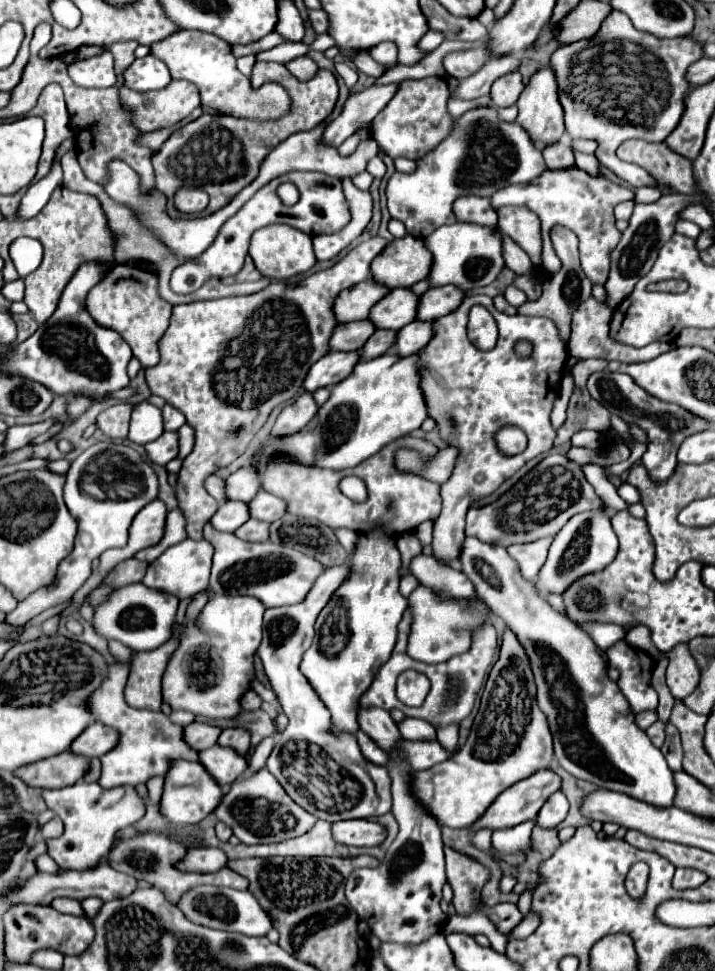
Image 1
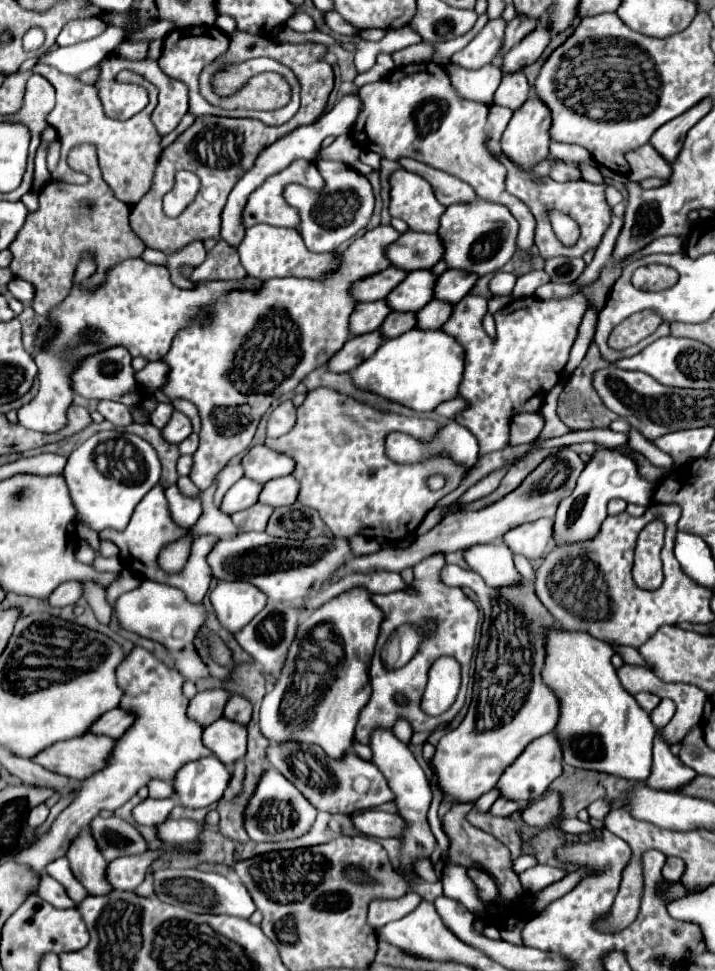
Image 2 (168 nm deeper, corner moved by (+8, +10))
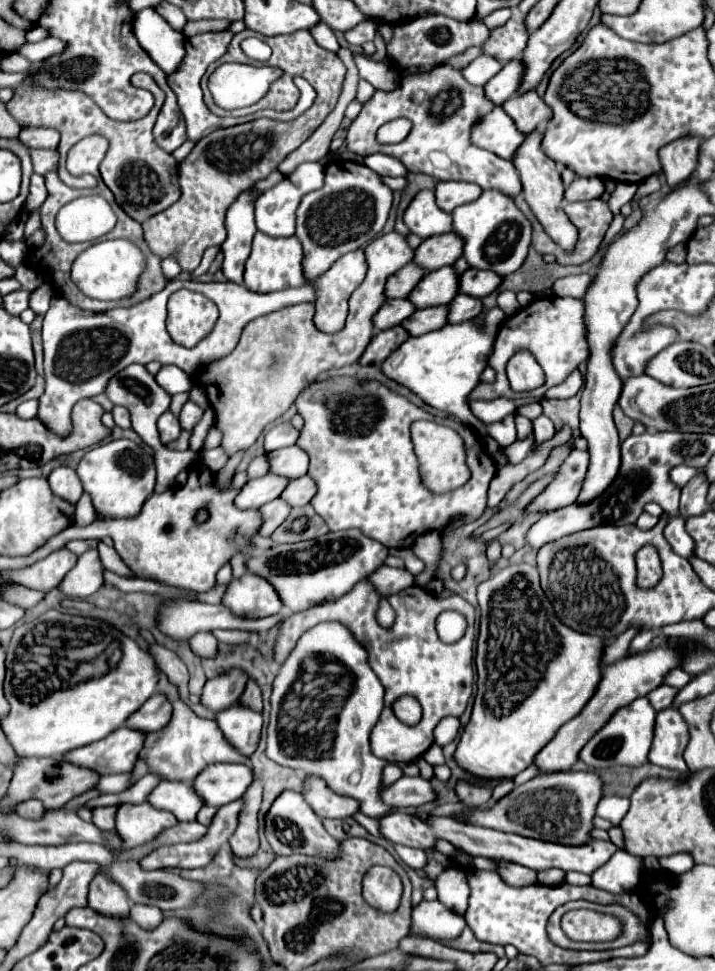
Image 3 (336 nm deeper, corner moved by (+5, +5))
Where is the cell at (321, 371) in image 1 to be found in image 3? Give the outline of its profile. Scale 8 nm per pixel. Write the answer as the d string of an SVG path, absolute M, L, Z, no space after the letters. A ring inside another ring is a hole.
M395 325L391 329L385 329L385 331L379 331L371 343L369 343L369 349L365 349L363 357L359 359L361 365L381 365L401 343L405 343L409 339L409 333L407 329L403 329L401 325Z

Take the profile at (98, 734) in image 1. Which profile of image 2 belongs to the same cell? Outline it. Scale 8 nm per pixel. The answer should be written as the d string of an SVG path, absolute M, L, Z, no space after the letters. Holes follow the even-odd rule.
M114 708L102 714L98 720L94 720L88 732L96 736L108 736L108 738L118 740L132 722L134 722L134 716L130 712L124 712L122 708Z

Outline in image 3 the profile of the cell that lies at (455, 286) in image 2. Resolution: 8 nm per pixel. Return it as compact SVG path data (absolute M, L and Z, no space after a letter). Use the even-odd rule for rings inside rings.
M467 269L461 275L461 293L467 293L471 297L487 297L489 293L493 293L499 285L501 285L503 277L497 277L497 273L489 273L481 271L481 269Z

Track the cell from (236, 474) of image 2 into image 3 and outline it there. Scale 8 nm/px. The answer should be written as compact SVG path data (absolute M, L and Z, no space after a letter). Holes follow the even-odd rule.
M267 455L255 457L255 459L249 463L249 467L247 467L249 479L253 479L253 477L263 477L263 475L267 475L267 473L269 473L269 461L267 461Z

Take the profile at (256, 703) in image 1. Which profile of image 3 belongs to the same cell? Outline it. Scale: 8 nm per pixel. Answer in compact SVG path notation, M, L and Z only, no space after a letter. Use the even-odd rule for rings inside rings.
M195 633L191 637L191 649L199 657L215 657L215 653L217 653L217 639L211 633Z

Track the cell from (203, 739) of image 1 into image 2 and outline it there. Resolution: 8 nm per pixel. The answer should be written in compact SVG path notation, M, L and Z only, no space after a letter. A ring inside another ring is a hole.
M206 690L196 694L188 704L188 718L200 724L202 728L210 726L222 716L224 704L230 698L226 690Z

